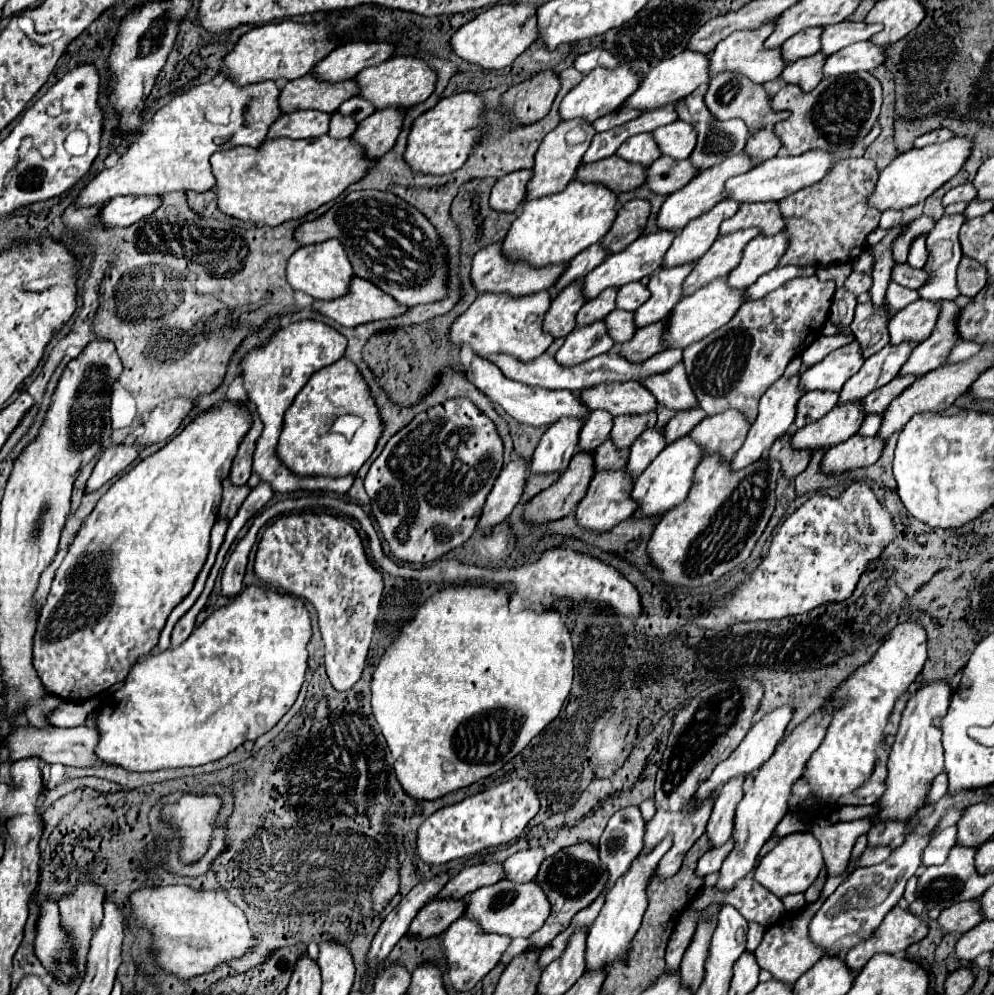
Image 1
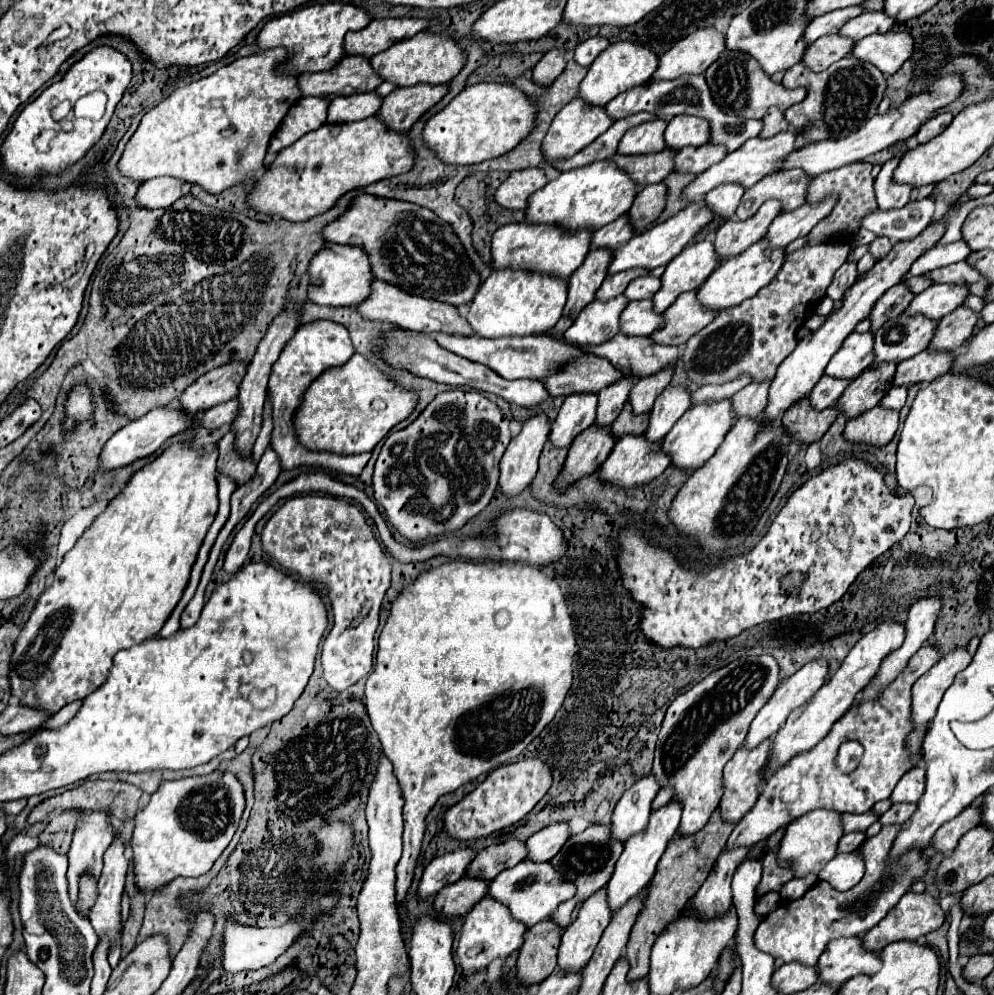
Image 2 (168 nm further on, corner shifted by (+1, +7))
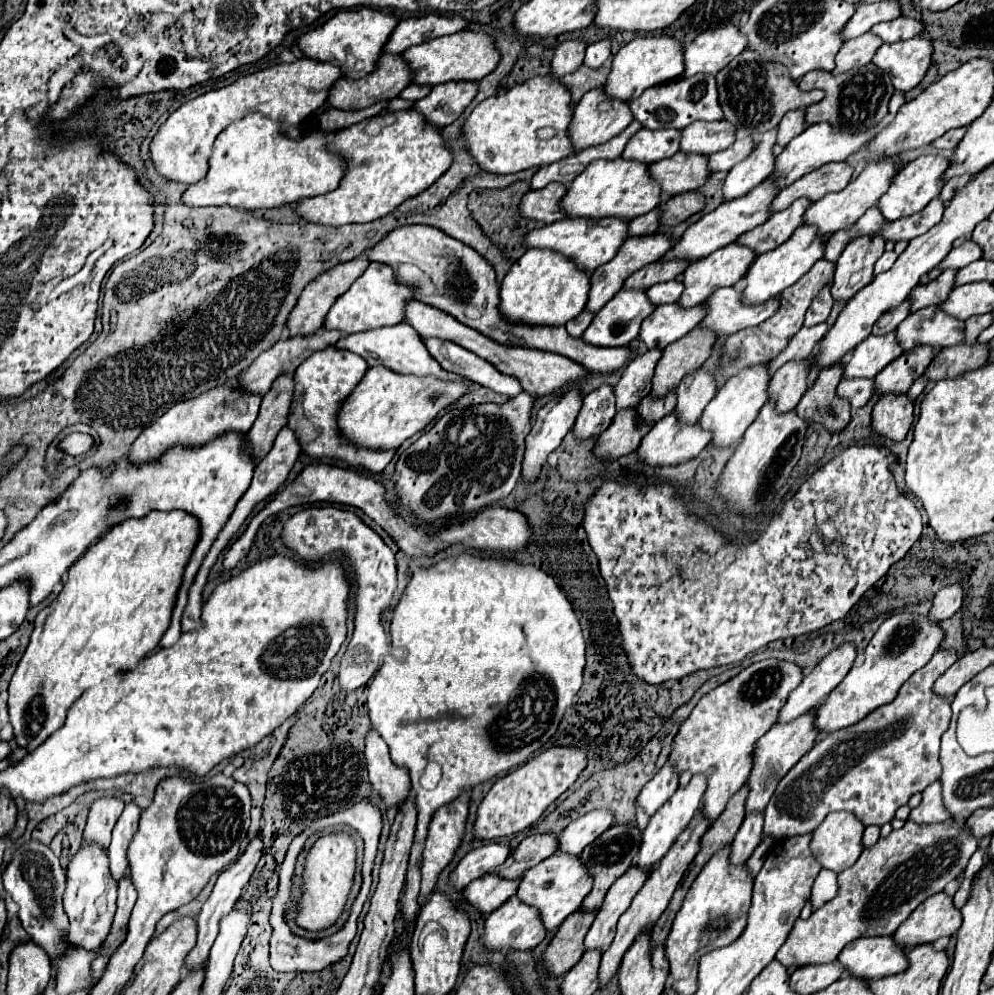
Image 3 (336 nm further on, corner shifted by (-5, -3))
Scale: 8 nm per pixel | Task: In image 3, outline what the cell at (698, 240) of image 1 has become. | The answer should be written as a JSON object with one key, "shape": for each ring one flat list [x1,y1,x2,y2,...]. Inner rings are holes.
{"shape":[[777,129,763,133,755,151,729,171,723,187,723,195,727,201,747,195,753,187,765,181,767,175,771,175,771,167,775,167,775,155,773,155,775,143,777,143]]}

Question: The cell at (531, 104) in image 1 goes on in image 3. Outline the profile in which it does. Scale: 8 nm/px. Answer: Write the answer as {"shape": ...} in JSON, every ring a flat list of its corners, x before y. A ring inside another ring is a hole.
{"shape":[[567,39,559,43,551,61,551,75,561,79,563,75,579,69,585,57,585,49,587,49,587,43,575,41,575,39]]}

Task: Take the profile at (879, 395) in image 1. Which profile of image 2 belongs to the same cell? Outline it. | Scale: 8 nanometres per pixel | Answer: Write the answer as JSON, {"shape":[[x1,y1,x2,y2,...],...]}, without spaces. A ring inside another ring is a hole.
{"shape":[[923,351,917,357,901,361,891,379,893,387,909,387,915,383,931,383,937,375,945,375,953,363,953,353]]}

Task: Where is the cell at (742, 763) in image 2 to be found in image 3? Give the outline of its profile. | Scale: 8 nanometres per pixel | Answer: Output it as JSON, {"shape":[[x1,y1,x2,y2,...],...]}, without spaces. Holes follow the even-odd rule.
{"shape":[[807,711,799,719,791,723,775,723,757,743,753,753,753,769,749,775,749,797,747,797,747,813,763,811,777,787,777,783,787,775,787,771,815,745,815,711]]}

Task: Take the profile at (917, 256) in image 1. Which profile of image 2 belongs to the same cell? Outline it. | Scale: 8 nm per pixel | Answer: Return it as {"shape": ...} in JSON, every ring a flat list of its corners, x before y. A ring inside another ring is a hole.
{"shape":[[963,239,957,243,951,243,951,245,935,245,929,251,925,251,925,255,915,259,909,273,911,275,923,275,931,269,939,269,939,267,953,265,957,261,965,261,969,253,971,253,971,249,967,247,967,243]]}

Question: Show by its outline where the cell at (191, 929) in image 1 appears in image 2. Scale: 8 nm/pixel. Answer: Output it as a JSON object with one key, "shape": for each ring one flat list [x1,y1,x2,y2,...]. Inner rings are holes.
{"shape":[[329,893,325,899,321,899,321,903,317,903,315,909,303,909,303,917,299,921,291,919,289,923,275,927,275,929,255,929,249,925,241,925,237,921,231,919,231,913,225,917,225,929,223,929,223,937,221,937,221,965,225,971,241,971,241,969,259,969,263,965,273,963,305,929,305,925,311,923,311,919,319,913,329,909,335,903,335,893]]}

